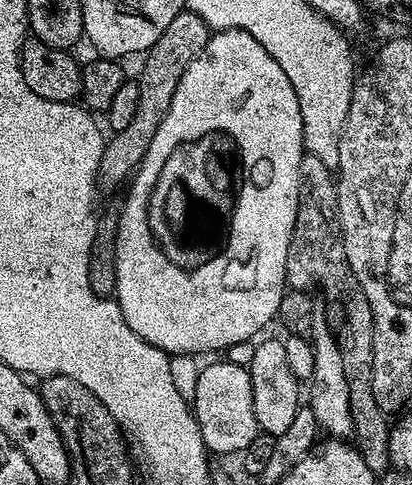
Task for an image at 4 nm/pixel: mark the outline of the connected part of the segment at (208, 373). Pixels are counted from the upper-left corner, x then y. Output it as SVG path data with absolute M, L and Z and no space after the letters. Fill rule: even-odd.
M219 360L208 365L198 376L192 394L192 409L201 438L209 453L245 453L260 432L251 398L251 380L247 367Z

